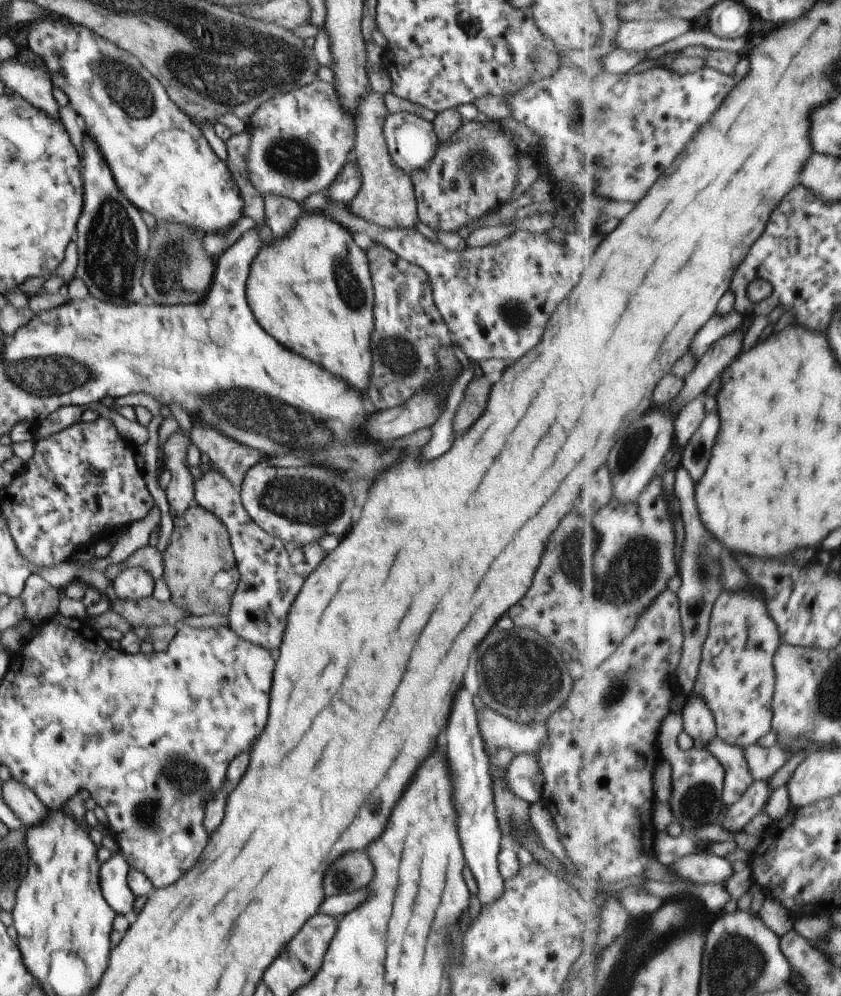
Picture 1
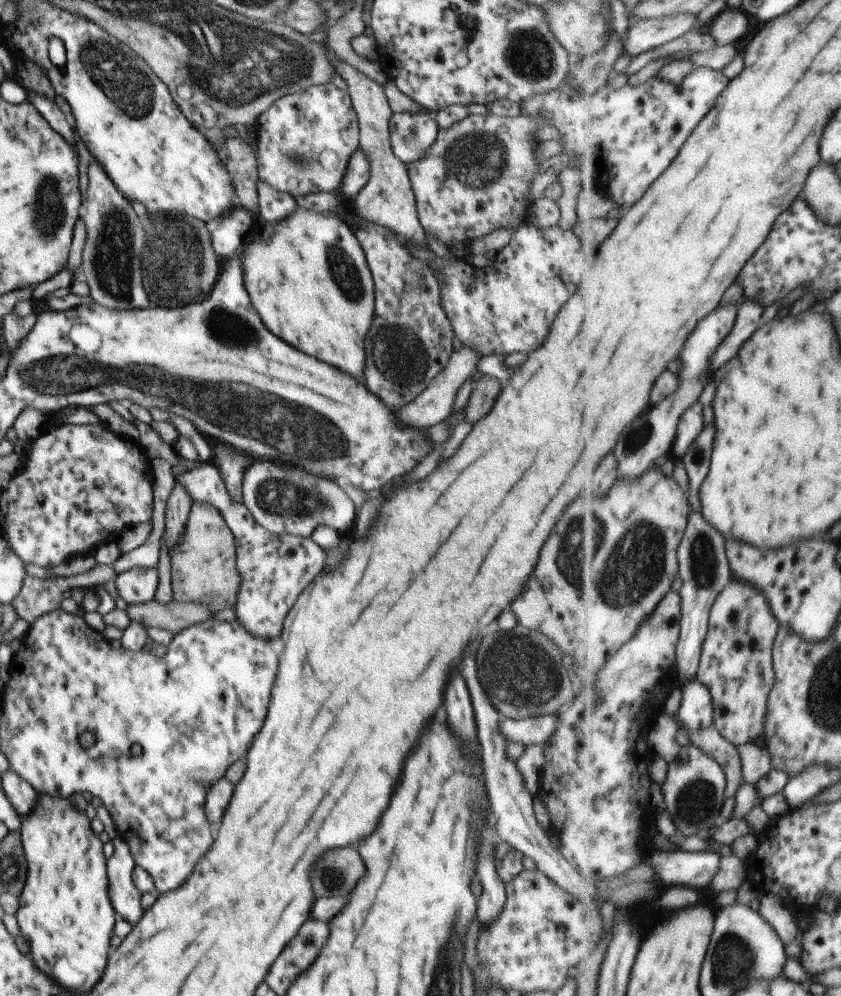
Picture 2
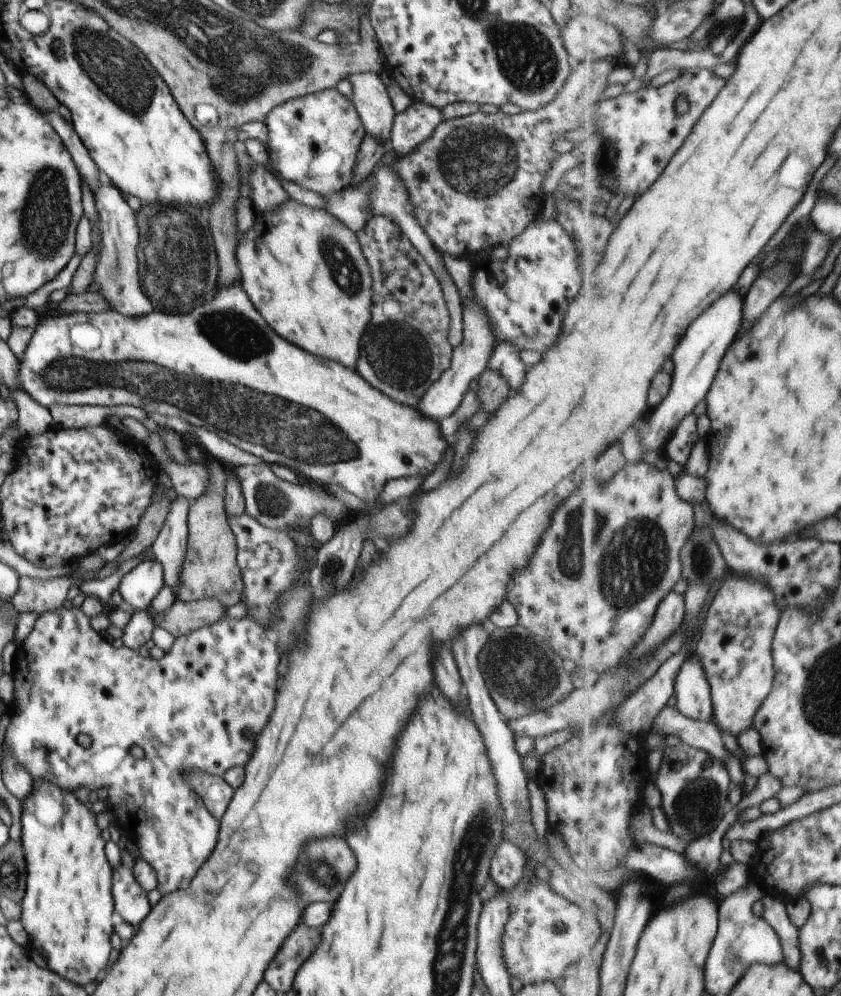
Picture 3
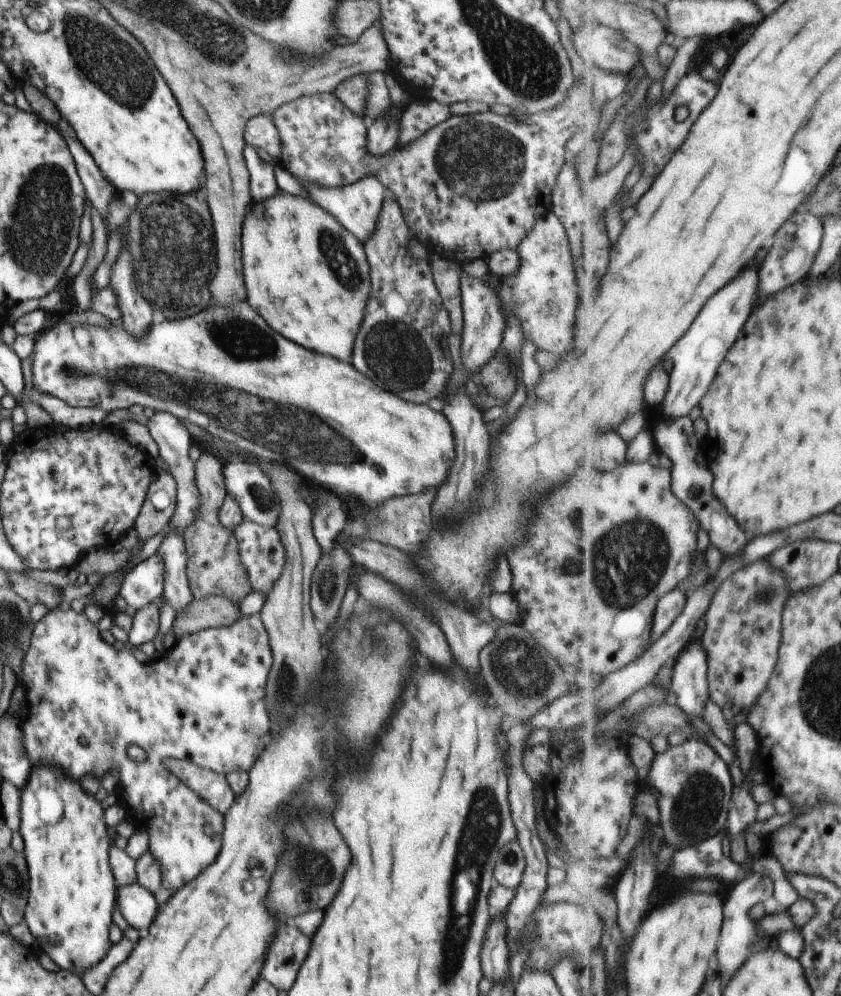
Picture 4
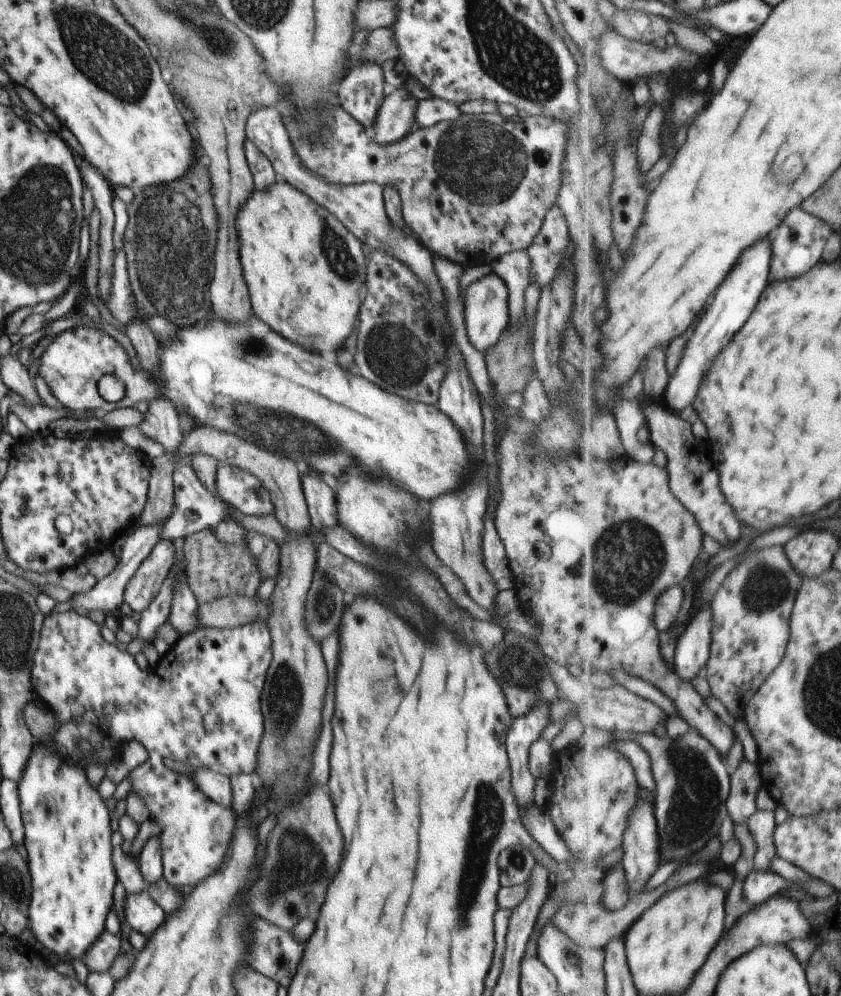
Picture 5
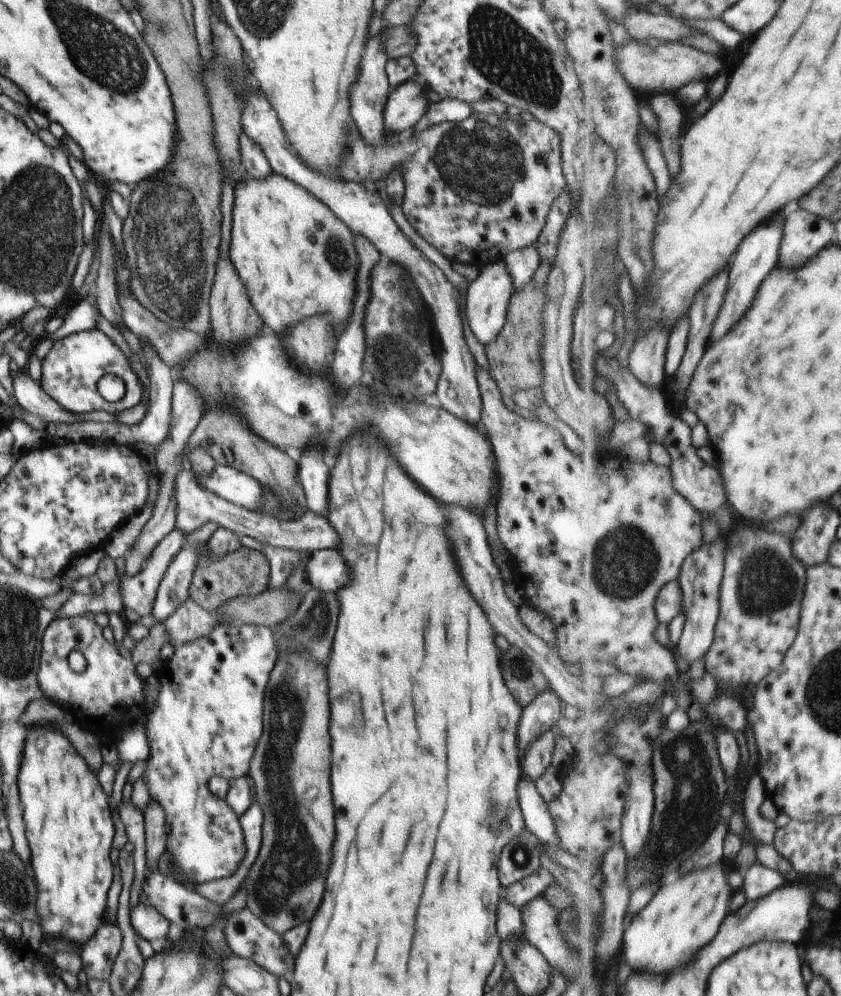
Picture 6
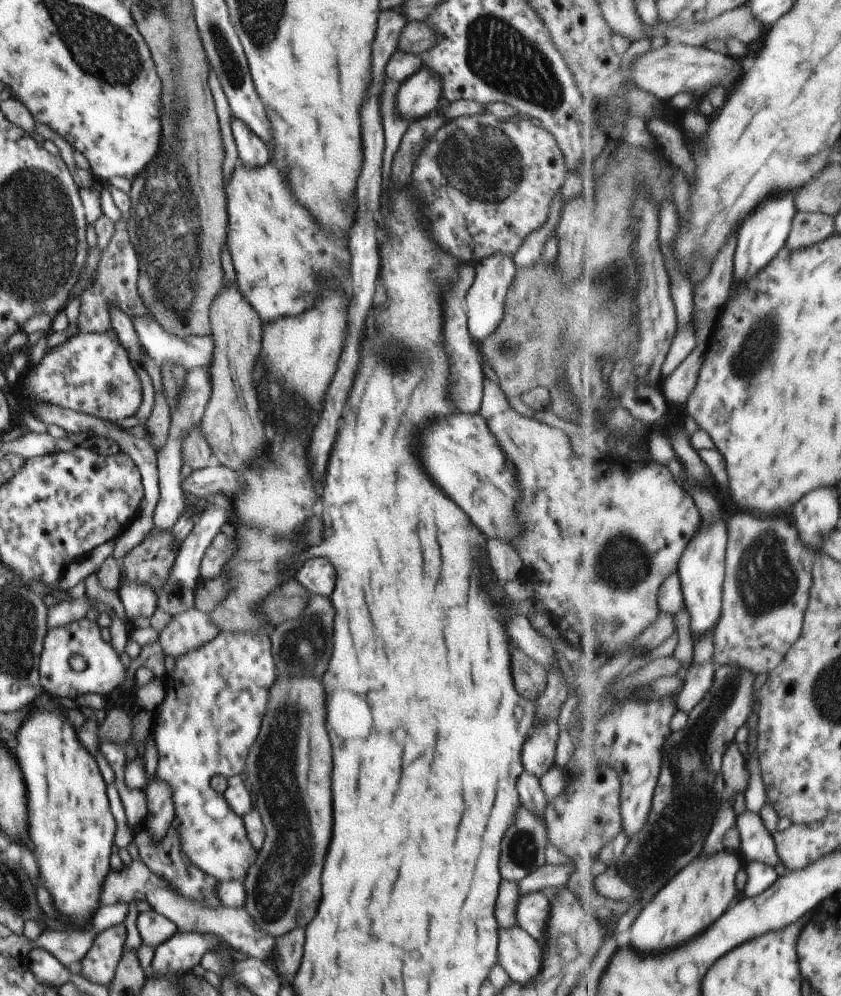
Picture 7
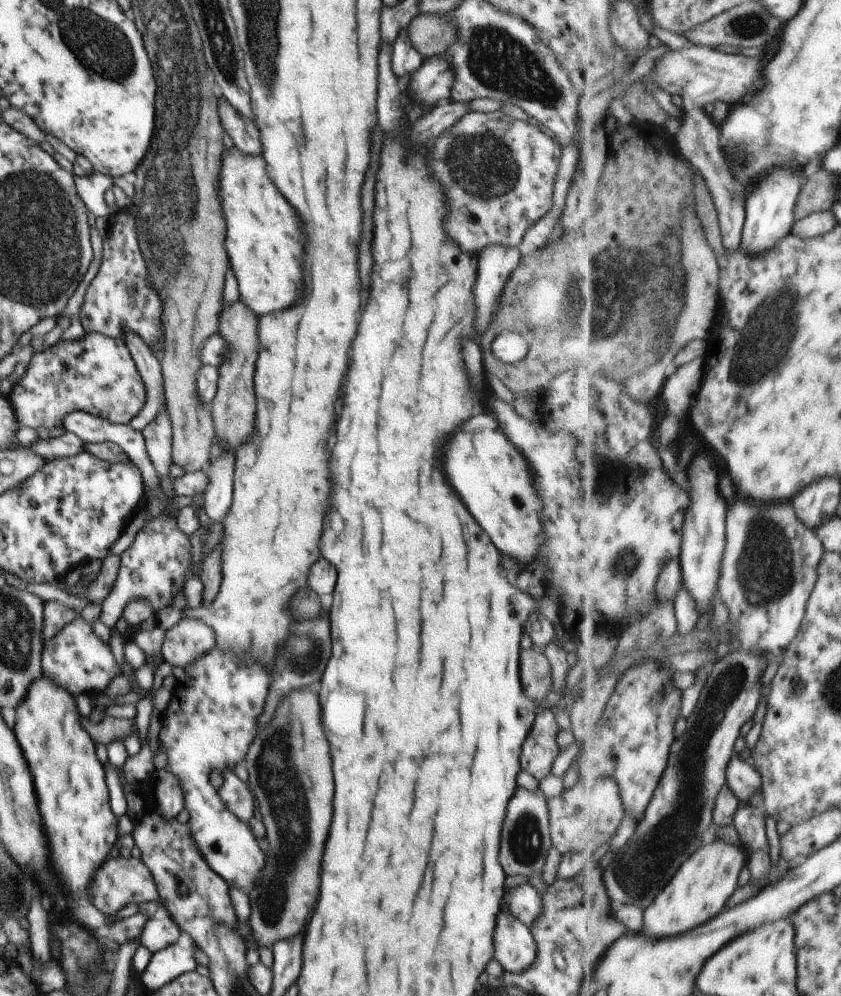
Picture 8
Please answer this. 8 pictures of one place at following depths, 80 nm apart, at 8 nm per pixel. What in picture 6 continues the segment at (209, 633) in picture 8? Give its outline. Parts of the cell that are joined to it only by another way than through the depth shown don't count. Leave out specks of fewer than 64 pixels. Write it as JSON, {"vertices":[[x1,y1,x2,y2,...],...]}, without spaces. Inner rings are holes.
{"vertices":[[190,598,183,601,161,622,168,637,167,643,174,648,207,636,217,624,214,613,203,610]]}

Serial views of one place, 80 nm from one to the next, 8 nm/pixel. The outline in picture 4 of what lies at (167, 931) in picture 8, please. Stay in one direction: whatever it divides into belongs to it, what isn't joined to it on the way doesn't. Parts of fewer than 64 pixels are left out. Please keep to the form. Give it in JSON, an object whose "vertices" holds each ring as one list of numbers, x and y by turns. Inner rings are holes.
{"vertices":[[137,883,124,887,117,887,117,906,121,916,127,920,129,926,133,926,139,936,147,932,151,918,157,912,157,904,153,900,152,893]]}

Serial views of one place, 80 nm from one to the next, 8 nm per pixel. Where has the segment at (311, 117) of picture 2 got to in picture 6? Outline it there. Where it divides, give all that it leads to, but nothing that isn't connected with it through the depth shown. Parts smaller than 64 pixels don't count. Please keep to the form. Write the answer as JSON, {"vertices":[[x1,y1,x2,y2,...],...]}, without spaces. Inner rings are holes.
{"vertices":[[469,113,467,118,460,120,459,122,443,122,443,124,429,126,425,132,411,132,411,138,397,144,395,150,391,146,379,146,379,148,367,148,359,136,351,134,347,138,347,146,349,146,349,156,345,158,345,162,339,166,337,174,343,178,343,180,351,180,351,182,357,182,357,180,379,180,381,176,385,176,391,168,393,168,393,162,395,166,401,168,401,174,403,174,403,180,405,180,405,196,403,196,403,202,401,202,401,210,403,210,403,216,405,220,411,224,411,228,429,244,433,246,437,252,441,252,443,256,447,257,450,262,461,262,470,265,475,265,477,268,481,268,484,264,501,260,509,252,518,251,520,248,526,247,528,244,535,242,539,236,543,225,545,224,546,216,548,215,551,203,555,200,555,197,566,186,564,183,564,176,561,168,561,155,560,155,560,140,559,135,547,125,540,123,537,119,534,120,521,120,516,122,513,120,502,120,501,118,493,115,486,115,483,113],[523,138,523,158,521,158,521,148,517,144,517,140]]}

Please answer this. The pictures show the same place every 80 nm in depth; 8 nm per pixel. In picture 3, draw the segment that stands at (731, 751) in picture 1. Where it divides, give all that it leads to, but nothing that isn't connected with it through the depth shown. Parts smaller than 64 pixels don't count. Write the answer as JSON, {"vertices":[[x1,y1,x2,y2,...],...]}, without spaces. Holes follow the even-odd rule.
{"vertices":[[666,706,654,720,652,728,664,736,678,735,681,742,705,749,711,756,726,764,733,754,725,746,717,725,685,716,677,706]]}

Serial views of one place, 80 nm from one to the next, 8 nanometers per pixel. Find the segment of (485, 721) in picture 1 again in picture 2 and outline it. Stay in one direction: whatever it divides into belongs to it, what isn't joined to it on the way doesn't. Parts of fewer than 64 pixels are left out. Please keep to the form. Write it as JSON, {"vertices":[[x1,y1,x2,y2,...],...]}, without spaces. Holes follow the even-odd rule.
{"vertices":[[555,713,525,716,525,718,499,718,500,733,507,742,518,742,524,748,532,744,545,743,555,732,558,716]]}

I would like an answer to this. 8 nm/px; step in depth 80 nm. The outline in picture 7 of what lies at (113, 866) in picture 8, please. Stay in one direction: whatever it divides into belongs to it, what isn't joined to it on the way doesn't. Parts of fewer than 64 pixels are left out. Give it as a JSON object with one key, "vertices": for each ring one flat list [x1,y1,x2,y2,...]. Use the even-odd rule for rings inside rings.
{"vertices":[[139,858,133,859,128,865,122,865,119,870,111,868,107,871,99,891,98,904,100,907,106,904,129,904,129,902,137,900,145,900,151,910,164,916,167,920,171,920,177,928,185,928,189,932,215,934,215,936,223,938,233,950,241,950,251,958,263,961,265,956,271,956,271,952,273,952,273,940,269,936,265,936,263,932,259,932,259,928,255,928,255,922,251,918,247,918,243,908,237,908,237,910,223,908,223,906,205,908,201,904,191,904,189,900,183,900,167,882,153,874]]}

